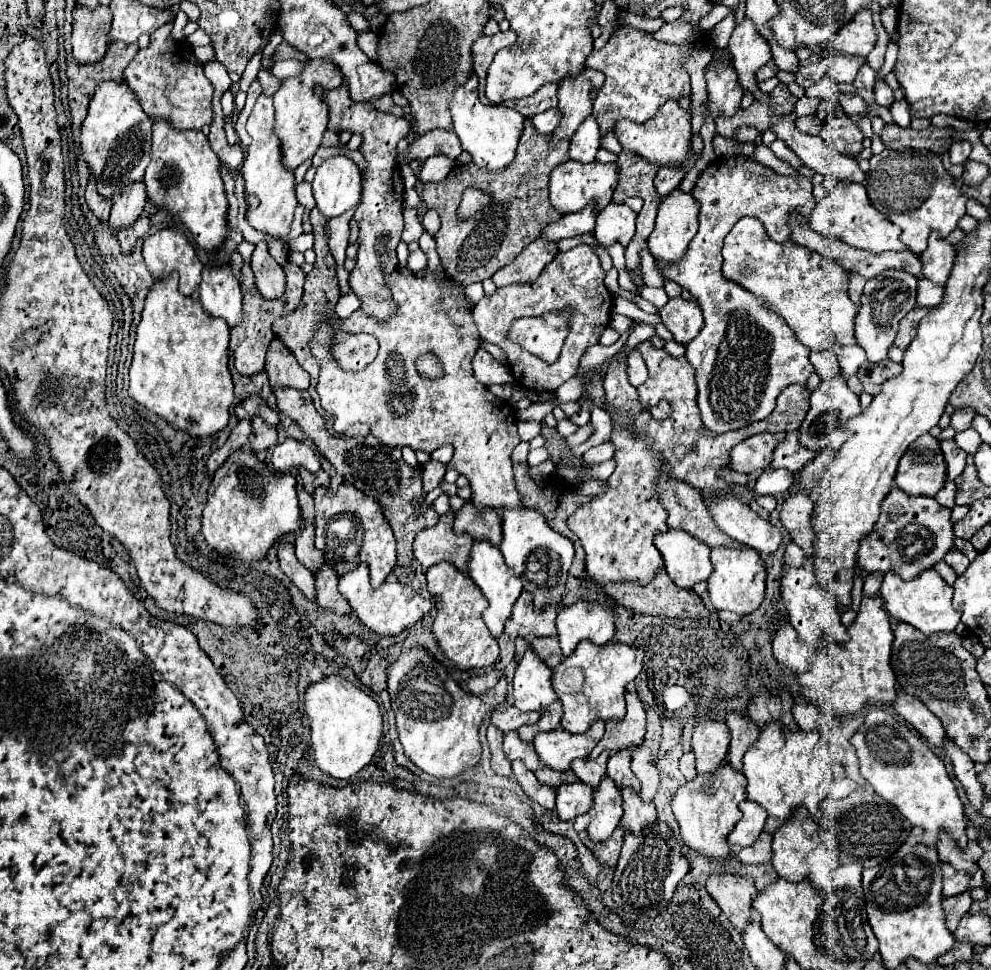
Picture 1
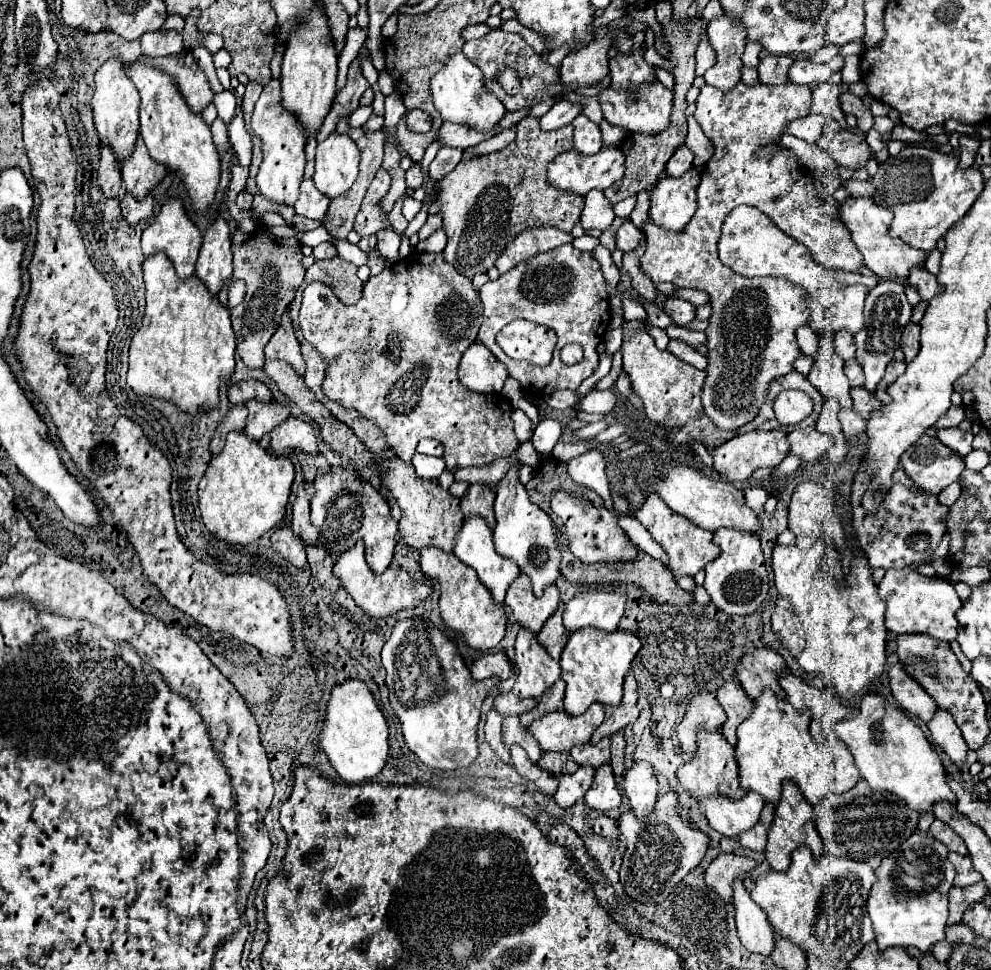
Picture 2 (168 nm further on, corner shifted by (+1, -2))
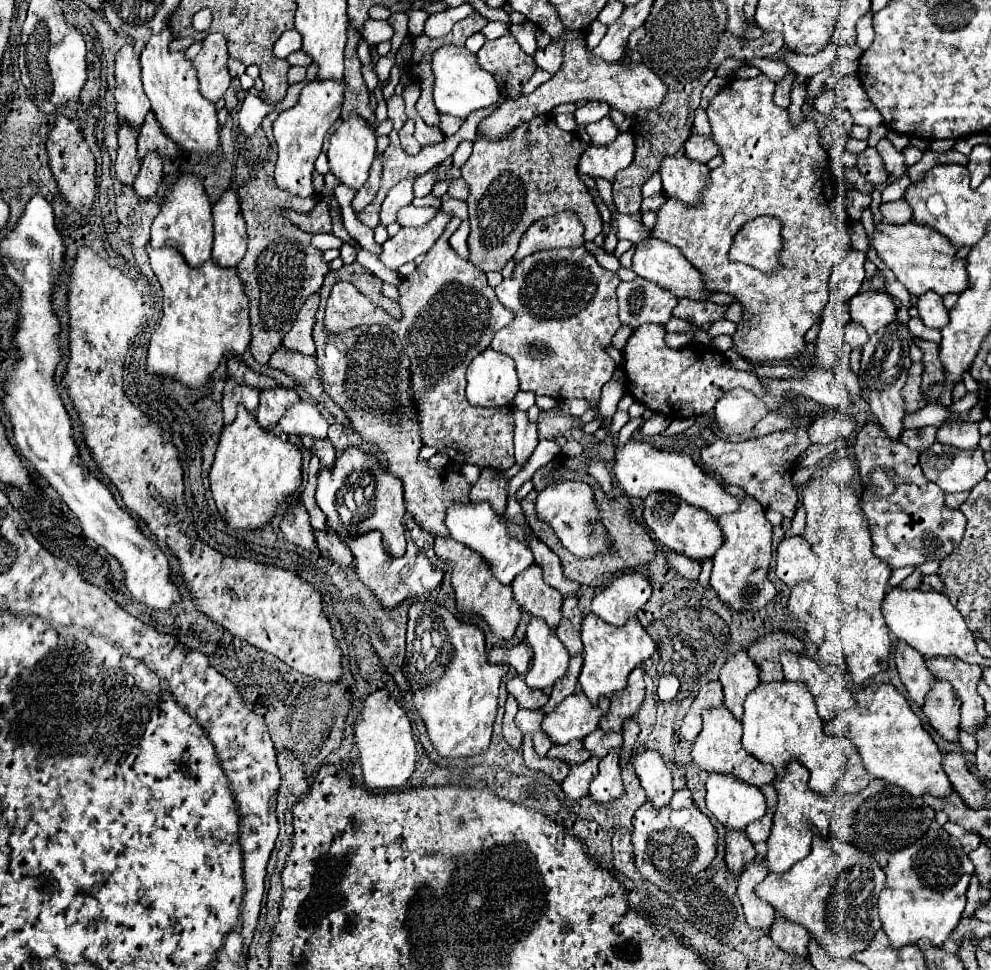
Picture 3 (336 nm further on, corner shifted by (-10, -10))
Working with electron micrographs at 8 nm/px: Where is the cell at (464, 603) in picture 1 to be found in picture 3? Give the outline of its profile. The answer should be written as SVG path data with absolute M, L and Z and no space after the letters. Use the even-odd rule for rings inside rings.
M438 537L434 543L434 551L436 551L436 557L444 565L450 565L450 569L452 569L452 587L456 593L458 613L462 613L462 615L472 613L472 615L482 617L488 623L490 631L500 641L510 641L518 627L518 621L520 621L520 605L516 603L512 589L492 577L492 573L482 557L476 557L476 553L472 553L468 547L460 545L452 537L446 537L446 539Z

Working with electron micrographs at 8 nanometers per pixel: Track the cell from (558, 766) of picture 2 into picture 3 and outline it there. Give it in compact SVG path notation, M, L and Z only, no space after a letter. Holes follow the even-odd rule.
M572 741L568 745L554 745L554 747L550 747L548 757L562 759L568 765L582 765L590 757L590 753L582 747L582 741Z

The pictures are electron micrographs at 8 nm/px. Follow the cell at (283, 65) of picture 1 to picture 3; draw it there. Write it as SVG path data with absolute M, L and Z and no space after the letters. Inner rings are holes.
M312 81L306 83L298 103L278 115L274 121L274 139L278 143L278 161L274 171L274 181L282 191L288 191L298 197L314 195L314 163L322 151L324 137L328 129L338 121L340 107L342 107L344 83L336 81Z

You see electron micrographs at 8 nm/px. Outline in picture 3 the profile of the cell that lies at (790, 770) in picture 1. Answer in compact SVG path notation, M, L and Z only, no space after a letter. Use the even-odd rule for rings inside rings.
M782 681L782 683L762 683L744 701L742 727L744 727L742 747L752 757L756 757L758 761L770 763L776 769L776 777L778 779L784 777L786 767L792 761L798 761L800 765L804 765L810 771L810 789L812 791L816 791L816 793L820 793L824 797L830 797L836 791L836 781L844 775L844 769L846 769L846 755L844 755L842 743L836 737L824 735L824 723L822 723L822 719L816 713L814 697L806 689L806 685L790 683L790 681Z

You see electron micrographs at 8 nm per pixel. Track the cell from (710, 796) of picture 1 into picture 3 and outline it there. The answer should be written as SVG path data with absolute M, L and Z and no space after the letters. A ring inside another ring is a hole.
M724 705L718 709L704 709L702 717L704 717L704 725L692 747L692 759L698 769L702 769L706 773L728 773L728 775L732 775L748 785L756 785L756 787L774 781L774 777L776 777L774 769L770 765L760 763L758 759L754 759L752 755L748 755L742 749L742 743L740 743L742 725L732 717L732 713L728 713L728 709Z

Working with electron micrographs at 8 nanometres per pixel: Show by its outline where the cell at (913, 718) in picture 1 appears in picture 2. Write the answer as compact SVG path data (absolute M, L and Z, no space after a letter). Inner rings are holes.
M895 663L889 669L889 687L891 687L891 693L897 699L897 703L907 713L917 715L925 723L933 717L937 703L925 693L925 689L921 689L921 685L917 685L917 681L913 677L909 677L905 673L901 663Z

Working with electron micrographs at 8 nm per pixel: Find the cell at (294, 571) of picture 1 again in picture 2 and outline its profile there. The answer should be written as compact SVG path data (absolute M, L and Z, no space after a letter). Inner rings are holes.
M277 527L271 535L273 547L295 567L303 569L307 565L307 555L305 555L305 543L293 535L291 527Z

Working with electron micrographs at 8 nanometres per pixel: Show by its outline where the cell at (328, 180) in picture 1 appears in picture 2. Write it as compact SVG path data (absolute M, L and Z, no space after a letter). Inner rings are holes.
M333 131L323 143L317 143L315 187L329 199L349 191L359 173L361 153L349 135Z

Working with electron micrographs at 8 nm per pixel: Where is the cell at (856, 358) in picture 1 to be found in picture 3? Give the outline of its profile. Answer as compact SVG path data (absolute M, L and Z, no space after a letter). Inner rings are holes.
M850 323L845 329L844 340L852 349L860 349L868 341L868 333L860 325Z

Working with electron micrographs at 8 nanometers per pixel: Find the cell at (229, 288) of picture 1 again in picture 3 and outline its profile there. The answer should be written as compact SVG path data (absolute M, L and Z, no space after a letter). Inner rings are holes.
M228 189L212 207L214 249L212 261L220 267L236 267L246 253L246 225L238 207L236 193Z

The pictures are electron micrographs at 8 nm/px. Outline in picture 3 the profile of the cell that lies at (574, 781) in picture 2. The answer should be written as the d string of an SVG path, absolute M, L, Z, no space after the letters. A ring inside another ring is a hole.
M590 757L582 765L572 765L566 781L562 783L562 791L572 801L580 801L582 797L588 795L588 785L596 777L596 773L598 773L598 761L596 761L596 757Z

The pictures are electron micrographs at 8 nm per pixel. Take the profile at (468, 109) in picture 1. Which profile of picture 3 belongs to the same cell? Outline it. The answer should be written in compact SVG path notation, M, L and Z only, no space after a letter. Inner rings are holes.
M456 45L440 47L432 57L432 71L436 77L434 79L434 103L440 113L466 119L472 111L490 107L500 99L500 89L494 77L478 65L476 55L472 55L466 47L456 47Z

